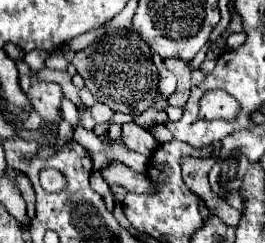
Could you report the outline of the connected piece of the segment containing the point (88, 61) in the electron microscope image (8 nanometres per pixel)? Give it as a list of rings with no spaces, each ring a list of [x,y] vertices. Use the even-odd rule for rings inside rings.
[[[106,28],[106,34],[88,48],[74,54],[72,64],[84,78],[84,86],[98,102],[104,102],[114,112],[142,114],[154,106],[158,88],[158,70],[152,60],[152,50],[132,30]]]

